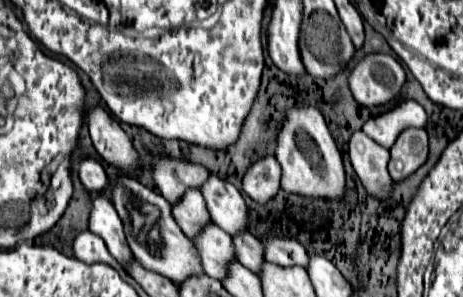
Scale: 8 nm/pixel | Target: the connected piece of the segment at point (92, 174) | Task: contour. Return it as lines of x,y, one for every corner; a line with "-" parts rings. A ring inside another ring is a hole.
82,158
78,162
78,176
80,176
80,182
84,184
84,188
88,190
104,190
108,186
108,176
102,168
102,164
94,158

